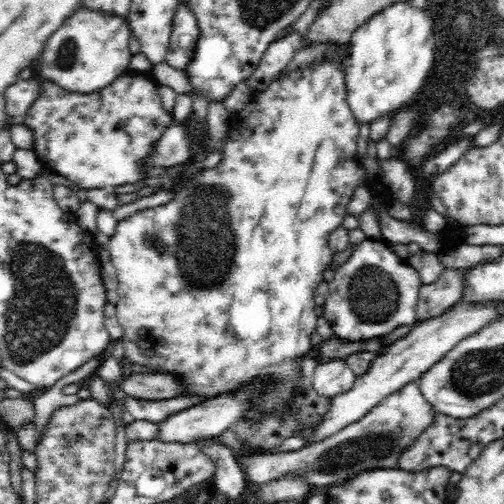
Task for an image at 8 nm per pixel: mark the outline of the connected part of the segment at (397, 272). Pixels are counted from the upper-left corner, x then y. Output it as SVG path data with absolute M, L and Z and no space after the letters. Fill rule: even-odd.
M364 240L364 242L360 242L358 246L354 247L354 250L352 251L351 256L344 262L342 265L339 266L337 269L334 277L332 280L329 280L328 283L328 292L325 296L325 301L321 304L323 308L323 317L330 323L330 326L332 326L332 330L334 331L334 334L336 337L340 337L343 339L348 340L366 340L369 338L374 338L377 336L387 335L393 330L396 330L399 326L413 326L416 319L416 310L417 310L417 300L419 299L419 292L420 287L422 284L420 284L419 281L419 274L412 268L407 260L404 258L396 257L394 253L388 251L386 249L386 246L390 242L385 242L384 240L374 240L372 242L371 240Z

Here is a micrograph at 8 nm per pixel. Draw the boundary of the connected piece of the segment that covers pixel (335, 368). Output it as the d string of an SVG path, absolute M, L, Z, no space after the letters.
M346 361L318 362L311 375L311 385L318 394L332 398L350 390L356 379Z

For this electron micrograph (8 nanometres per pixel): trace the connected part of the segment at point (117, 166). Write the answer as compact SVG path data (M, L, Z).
M142 72L127 73L106 88L88 94L64 90L51 81L43 84L44 93L34 102L23 120L34 131L33 150L36 156L51 174L62 175L85 189L138 184L162 174L164 168L150 167L148 158L156 150L166 128L178 122L168 109L164 109L160 84L152 77Z

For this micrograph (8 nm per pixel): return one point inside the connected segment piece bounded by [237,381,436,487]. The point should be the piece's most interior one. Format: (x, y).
(377, 440)

